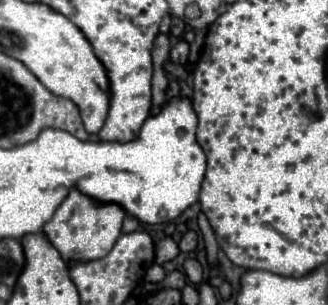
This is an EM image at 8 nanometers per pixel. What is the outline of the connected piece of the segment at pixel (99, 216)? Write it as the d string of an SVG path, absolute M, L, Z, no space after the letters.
M69 193L69 197L61 203L61 209L57 209L53 221L45 225L43 233L47 241L61 253L63 261L95 261L105 257L115 241L121 235L121 223L125 219L125 213L117 209L117 205L93 205L89 197L81 197L81 193Z

